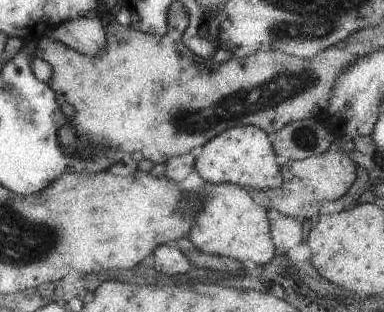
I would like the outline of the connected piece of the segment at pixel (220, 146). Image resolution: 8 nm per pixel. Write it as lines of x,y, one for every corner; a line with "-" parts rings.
239,125
225,129
210,138
202,146
201,154
194,158
194,169
205,183
211,185
229,183
257,191
278,189
282,176
280,167
275,163
275,155
265,131
253,125

